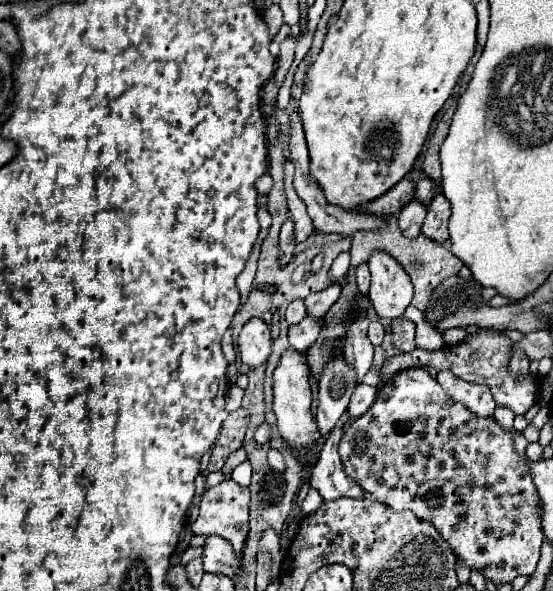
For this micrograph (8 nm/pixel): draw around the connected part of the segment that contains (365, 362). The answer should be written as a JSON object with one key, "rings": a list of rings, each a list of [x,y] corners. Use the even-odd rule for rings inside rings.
{"rings":[[[362,319],[354,325],[350,325],[350,329],[346,331],[344,357],[346,357],[348,365],[356,371],[356,383],[362,383],[364,375],[368,373],[368,369],[372,365],[374,347],[366,337],[366,329],[368,329],[368,319]]]}

